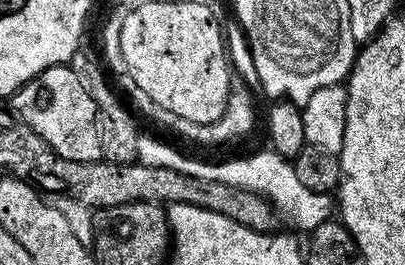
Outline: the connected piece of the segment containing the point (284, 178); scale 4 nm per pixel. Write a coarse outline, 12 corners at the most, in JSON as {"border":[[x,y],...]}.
{"border":[[140,135],[138,161],[266,198],[304,233],[333,216],[271,149],[212,164]]}

